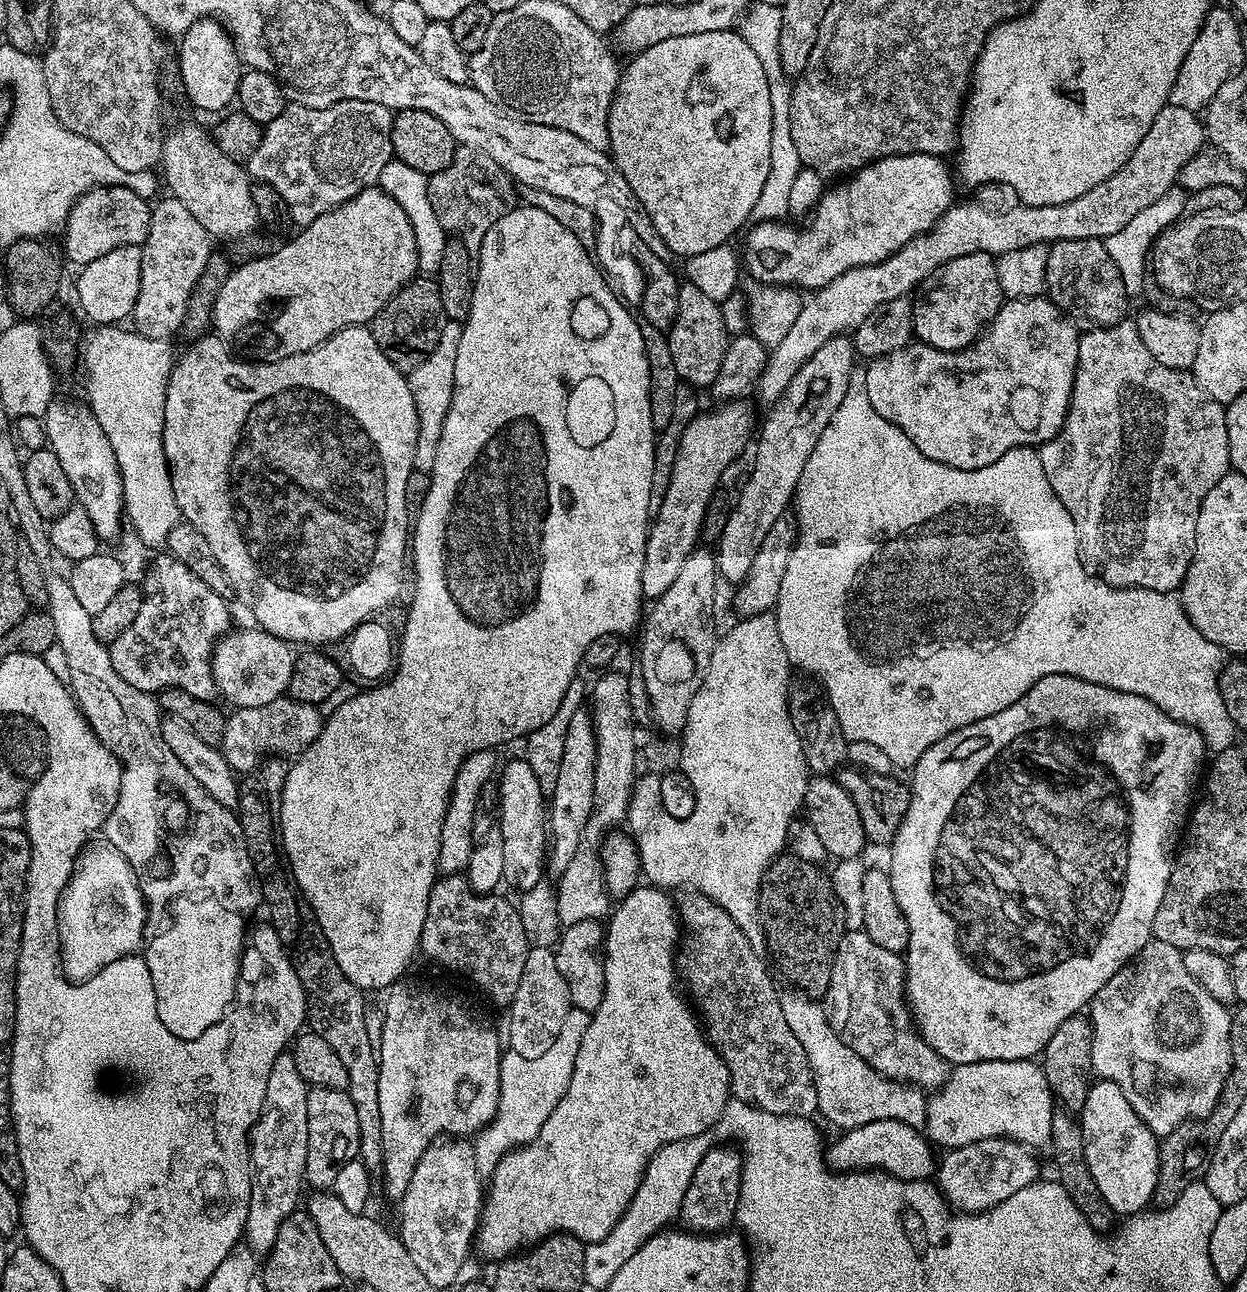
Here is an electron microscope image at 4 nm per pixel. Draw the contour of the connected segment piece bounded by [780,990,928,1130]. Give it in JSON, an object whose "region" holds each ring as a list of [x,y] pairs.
{"region":[[[799,990],[780,992],[782,1014],[786,1014],[786,1022],[790,1030],[794,1030],[794,1038],[802,1042],[802,1050],[806,1050],[808,1065],[814,1078],[814,1086],[818,1094],[818,1112],[824,1115],[836,1130],[847,1130],[866,1126],[866,1122],[882,1122],[897,1120],[910,1126],[923,1129],[928,1117],[928,1096],[925,1089],[915,1084],[905,1084],[898,1080],[888,1080],[878,1074],[867,1064],[834,1030],[828,1021],[825,1005]]]}

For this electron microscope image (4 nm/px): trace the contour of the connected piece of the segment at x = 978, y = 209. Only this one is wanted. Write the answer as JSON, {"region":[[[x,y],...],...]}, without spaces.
{"region":[[[1169,102],[1162,110],[1158,110],[1158,118],[1154,118],[1150,130],[1146,130],[1146,138],[1138,142],[1138,150],[1130,154],[1130,158],[1106,182],[1098,182],[1094,190],[1082,194],[1082,198],[1074,198],[1058,206],[1030,206],[1017,203],[1016,208],[1004,208],[1001,212],[991,212],[980,204],[953,203],[952,207],[938,218],[938,222],[928,232],[915,236],[902,250],[890,254],[877,264],[858,266],[848,270],[834,282],[815,289],[812,296],[803,301],[798,310],[798,318],[794,318],[794,326],[786,330],[786,334],[776,347],[771,349],[766,366],[762,370],[759,382],[756,383],[755,395],[760,395],[764,406],[771,406],[782,395],[790,384],[790,380],[802,369],[812,354],[817,353],[826,342],[835,336],[851,333],[882,302],[894,302],[894,298],[915,293],[920,283],[934,270],[938,270],[946,262],[954,262],[954,258],[962,258],[962,254],[978,254],[989,252],[991,256],[1006,256],[1010,250],[1022,250],[1026,246],[1042,244],[1051,246],[1058,240],[1074,238],[1103,238],[1122,230],[1138,210],[1146,210],[1166,194],[1180,178],[1182,166],[1194,158],[1206,144],[1206,124],[1200,120],[1195,111],[1182,106],[1174,106]]]}

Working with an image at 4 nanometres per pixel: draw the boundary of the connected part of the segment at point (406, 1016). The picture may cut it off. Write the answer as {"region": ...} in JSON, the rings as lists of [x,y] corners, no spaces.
{"region":[[[397,982],[392,985],[387,993],[388,1001],[382,1004],[384,1013],[384,1033],[378,1041],[378,1110],[382,1114],[382,1142],[384,1143],[384,1192],[392,1199],[392,1202],[399,1201],[406,1190],[408,1178],[414,1174],[416,1161],[422,1158],[422,1154],[430,1147],[434,1138],[444,1135],[458,1138],[468,1138],[473,1135],[474,1130],[488,1126],[489,1121],[495,1118],[497,1103],[497,1063],[498,1051],[496,1052],[496,1036],[488,1032],[484,1024],[476,1016],[471,1016],[462,1005],[456,1000],[440,1000],[436,992],[423,992],[420,988],[407,988],[404,982]]]}

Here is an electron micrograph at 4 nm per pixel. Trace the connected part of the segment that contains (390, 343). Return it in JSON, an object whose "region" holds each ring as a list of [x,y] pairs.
{"region":[[[420,274],[408,281],[378,310],[378,314],[370,321],[370,327],[374,334],[374,342],[394,362],[394,366],[402,373],[410,373],[421,364],[438,346],[438,338],[442,338],[442,330],[446,323],[446,317],[442,310],[442,298],[440,287],[435,279]]]}

